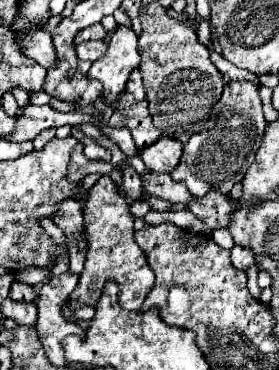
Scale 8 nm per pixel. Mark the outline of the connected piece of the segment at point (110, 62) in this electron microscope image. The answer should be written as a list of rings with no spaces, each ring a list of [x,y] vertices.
[[[118,26],[110,38],[106,54],[92,64],[88,70],[90,80],[98,80],[102,84],[100,96],[106,104],[116,104],[120,92],[124,92],[128,76],[140,64],[140,54],[136,50],[138,36],[132,28]]]

